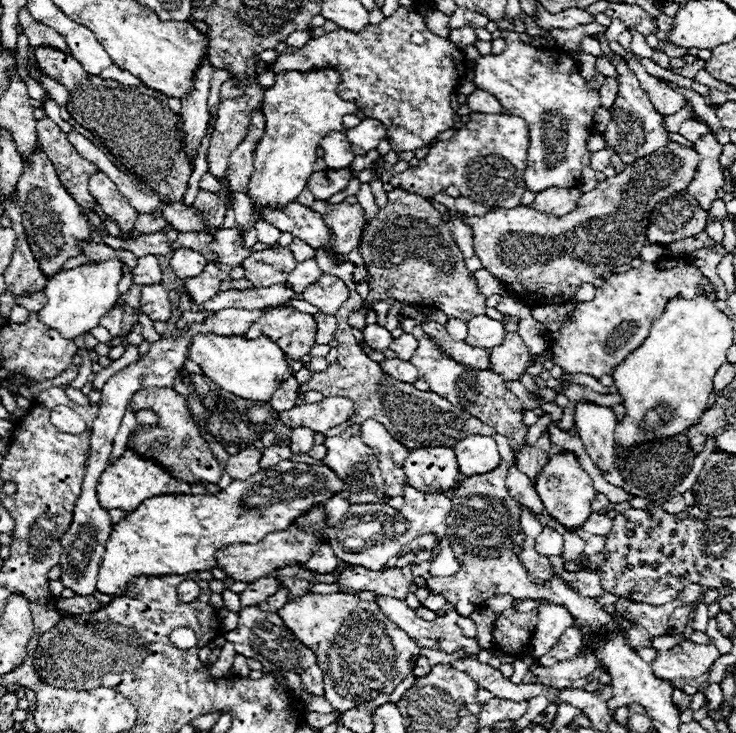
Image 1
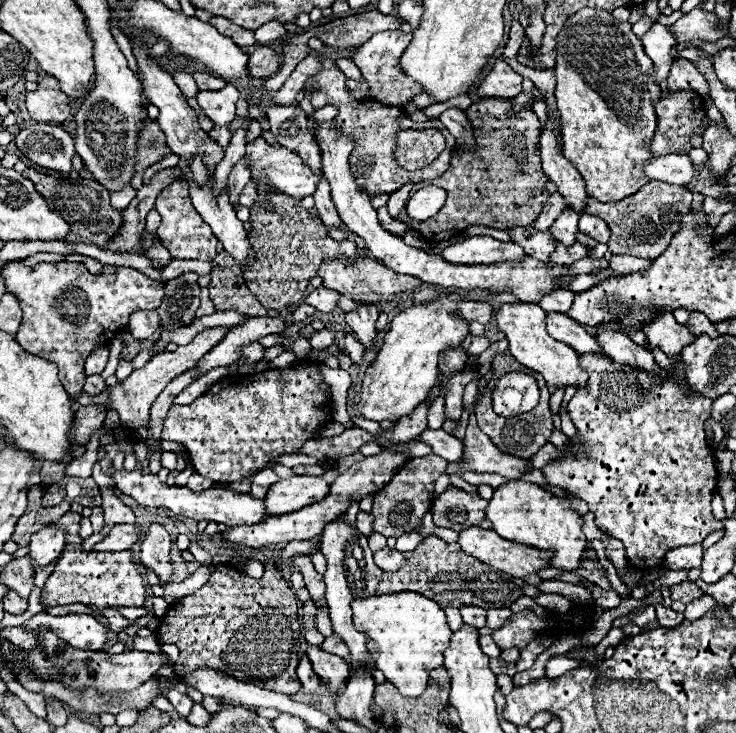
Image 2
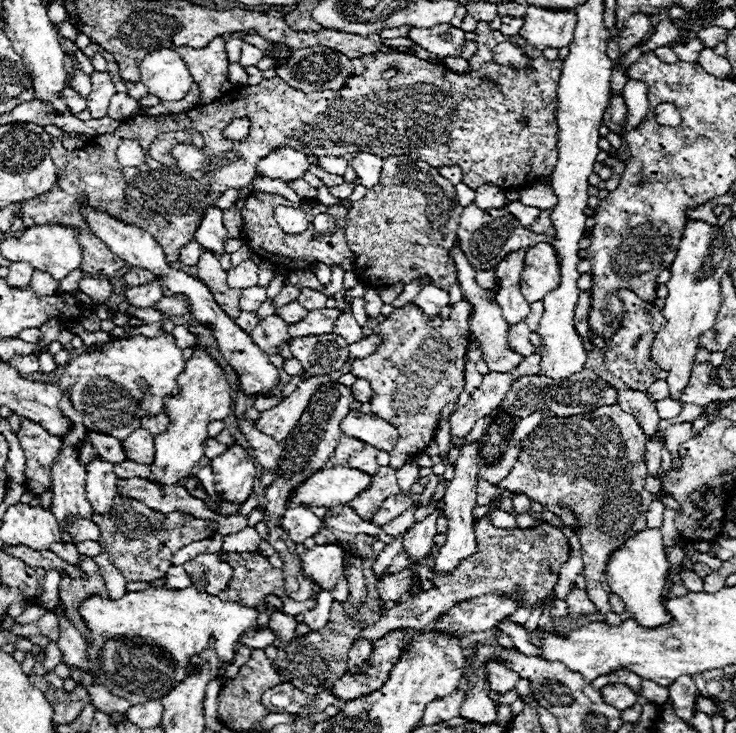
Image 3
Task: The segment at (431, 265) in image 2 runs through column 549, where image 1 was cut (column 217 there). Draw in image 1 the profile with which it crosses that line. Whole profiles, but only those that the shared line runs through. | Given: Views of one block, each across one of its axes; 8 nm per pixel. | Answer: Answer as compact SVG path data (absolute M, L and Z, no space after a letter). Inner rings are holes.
M208 262L206 268L202 270L202 274L194 276L194 278L186 278L184 280L188 294L194 298L194 302L202 304L204 300L210 300L214 294L218 294L220 290L220 268L216 266L216 262Z

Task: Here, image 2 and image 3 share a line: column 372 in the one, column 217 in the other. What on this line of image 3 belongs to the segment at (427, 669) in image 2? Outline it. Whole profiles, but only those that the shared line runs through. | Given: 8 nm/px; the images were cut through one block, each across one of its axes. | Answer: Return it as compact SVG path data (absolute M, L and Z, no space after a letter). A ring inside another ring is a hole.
M158 586L152 590L126 594L120 600L92 596L90 600L84 600L80 616L84 616L86 626L90 632L94 632L94 644L88 646L88 656L90 668L98 672L98 682L104 684L114 696L126 698L132 704L164 698L178 682L190 674L190 658L206 650L210 646L210 638L216 642L220 664L232 664L234 648L240 636L260 628L258 608L248 608L240 602L224 602L218 596L196 590L194 586L184 590L166 590L164 586Z

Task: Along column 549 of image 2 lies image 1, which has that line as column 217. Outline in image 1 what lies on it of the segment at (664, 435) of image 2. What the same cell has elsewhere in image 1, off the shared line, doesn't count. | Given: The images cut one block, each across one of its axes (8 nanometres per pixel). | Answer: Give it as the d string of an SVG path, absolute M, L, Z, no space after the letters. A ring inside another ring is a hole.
M146 388L146 390L138 390L134 394L134 398L130 400L130 406L134 408L134 412L142 410L142 408L152 408L160 420L156 426L152 428L144 428L136 434L136 450L148 458L156 458L164 468L168 468L168 472L184 482L212 482L218 484L220 480L220 468L218 462L214 458L214 454L210 452L208 444L204 442L204 438L198 432L198 426L192 422L192 416L186 408L184 396L170 390L170 388Z

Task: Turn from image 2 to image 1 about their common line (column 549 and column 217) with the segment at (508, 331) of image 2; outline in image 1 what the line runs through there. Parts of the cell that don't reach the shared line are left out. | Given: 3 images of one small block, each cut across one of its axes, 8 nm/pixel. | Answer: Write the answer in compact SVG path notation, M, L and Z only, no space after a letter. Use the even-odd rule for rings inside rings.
M212 332L196 334L188 348L188 358L196 362L214 384L238 398L254 402L270 402L272 394L280 388L280 380L286 380L290 374L284 352L266 336L248 340L244 336L216 336Z

